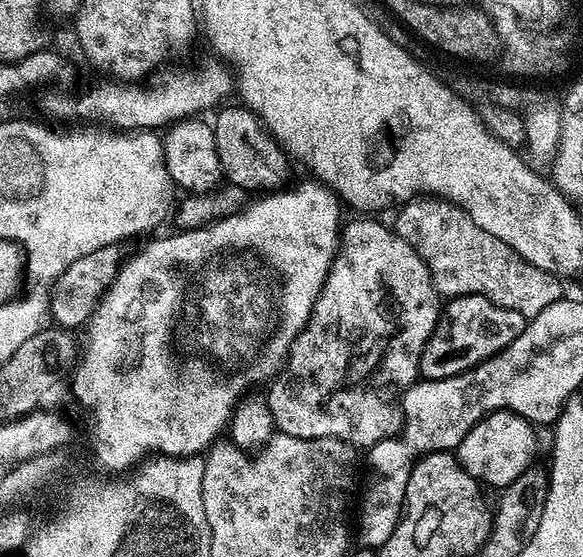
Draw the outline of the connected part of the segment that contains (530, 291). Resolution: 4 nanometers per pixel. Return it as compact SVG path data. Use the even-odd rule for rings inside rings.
M410 199L400 206L397 218L391 221L393 232L400 237L423 259L429 268L429 278L433 281L433 288L438 294L446 298L461 297L465 293L474 293L480 297L491 299L499 307L514 309L523 314L526 319L535 316L543 307L555 301L562 300L561 285L556 276L544 273L529 261L524 261L503 239L495 239L483 227L476 225L472 219L450 201L440 199Z

